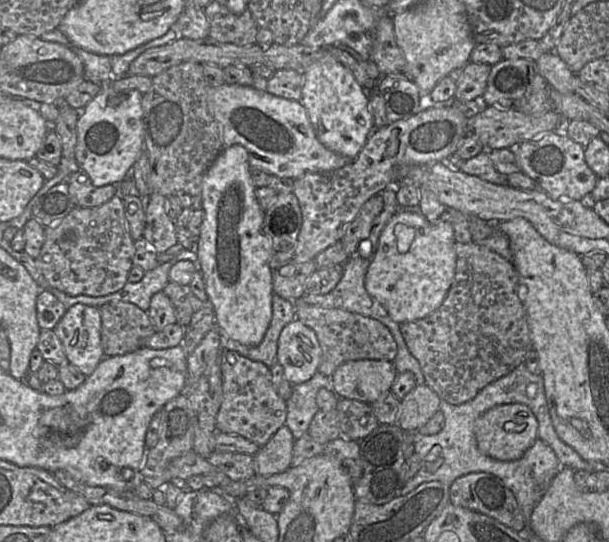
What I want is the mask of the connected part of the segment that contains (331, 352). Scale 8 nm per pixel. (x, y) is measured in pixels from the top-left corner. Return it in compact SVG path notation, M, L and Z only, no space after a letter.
M298 301L295 307L295 317L315 332L322 349L322 361L318 370L327 377L331 377L336 368L347 361L371 359L393 362L397 355L397 345L391 331L375 319L339 308L328 309L302 301Z

